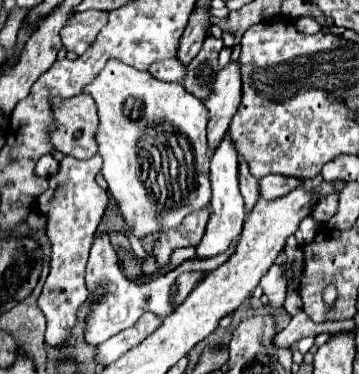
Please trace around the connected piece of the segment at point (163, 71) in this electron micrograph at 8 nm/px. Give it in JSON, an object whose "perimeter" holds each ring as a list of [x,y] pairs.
{"perimeter":[[[172,58],[172,60],[164,60],[164,62],[154,62],[150,64],[148,72],[164,82],[182,82],[184,74],[186,74],[186,66],[182,66],[180,60]]]}

